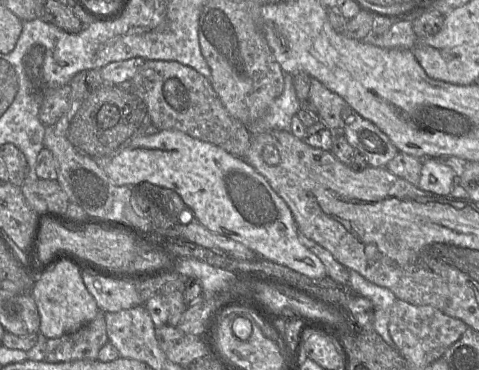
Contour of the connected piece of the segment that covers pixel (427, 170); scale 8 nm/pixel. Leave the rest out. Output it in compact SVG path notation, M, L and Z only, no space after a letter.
M436 158L422 160L419 189L436 195L448 196L456 182L457 176L453 169L441 160Z

